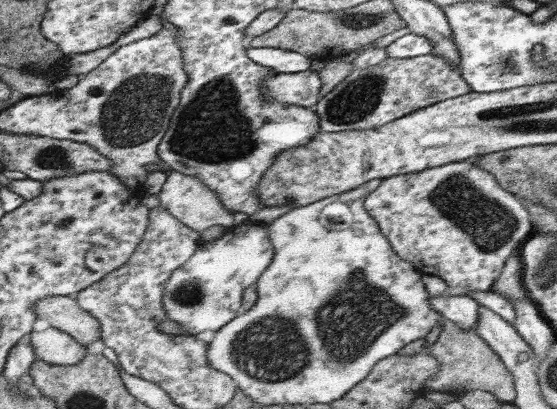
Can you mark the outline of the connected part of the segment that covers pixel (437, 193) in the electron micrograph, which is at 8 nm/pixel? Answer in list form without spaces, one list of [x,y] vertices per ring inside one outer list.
[[[458,161],[423,170],[422,173],[401,174],[382,181],[383,186],[379,185],[379,190],[375,190],[371,198],[366,198],[366,210],[375,214],[375,221],[383,234],[395,242],[399,257],[413,263],[422,274],[443,280],[447,284],[444,294],[449,296],[493,290],[511,253],[531,232],[529,212],[521,199],[499,185],[489,171],[482,170],[475,163]]]

